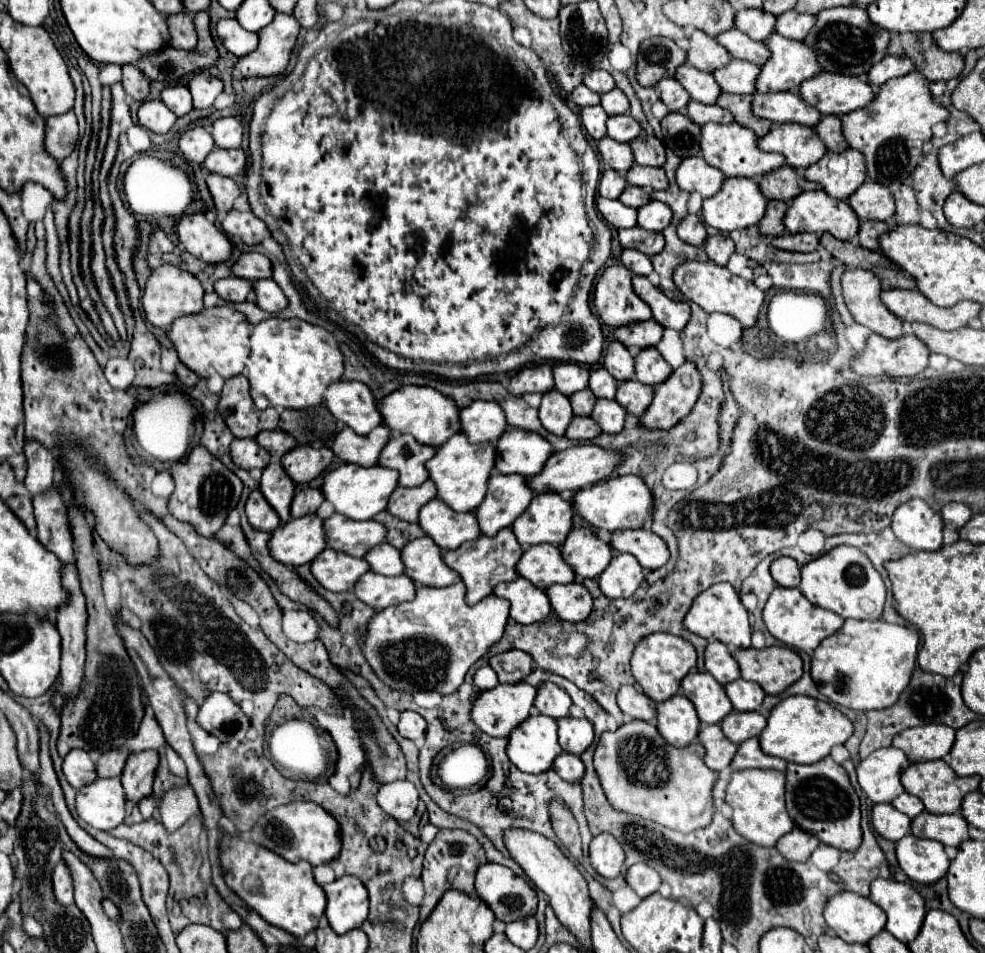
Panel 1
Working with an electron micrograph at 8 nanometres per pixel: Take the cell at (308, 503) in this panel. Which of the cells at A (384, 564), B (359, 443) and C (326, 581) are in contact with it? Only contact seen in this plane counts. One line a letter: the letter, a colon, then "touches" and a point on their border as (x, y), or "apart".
A: apart
B: apart
C: apart

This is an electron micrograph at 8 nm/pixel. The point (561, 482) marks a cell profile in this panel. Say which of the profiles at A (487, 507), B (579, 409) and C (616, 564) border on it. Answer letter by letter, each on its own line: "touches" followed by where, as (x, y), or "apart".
A: touches (528, 486)
B: apart
C: apart

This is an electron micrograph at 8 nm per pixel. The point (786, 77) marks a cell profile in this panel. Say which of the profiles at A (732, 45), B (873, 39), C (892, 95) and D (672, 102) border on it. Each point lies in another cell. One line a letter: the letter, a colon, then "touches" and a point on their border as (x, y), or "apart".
A: touches (769, 53)
B: touches (813, 54)
C: apart
D: apart

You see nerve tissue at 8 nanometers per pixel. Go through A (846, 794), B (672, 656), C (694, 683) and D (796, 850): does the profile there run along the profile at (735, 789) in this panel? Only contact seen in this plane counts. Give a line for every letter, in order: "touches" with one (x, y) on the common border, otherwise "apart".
A: touches (785, 801)
B: apart
C: apart
D: touches (783, 835)

